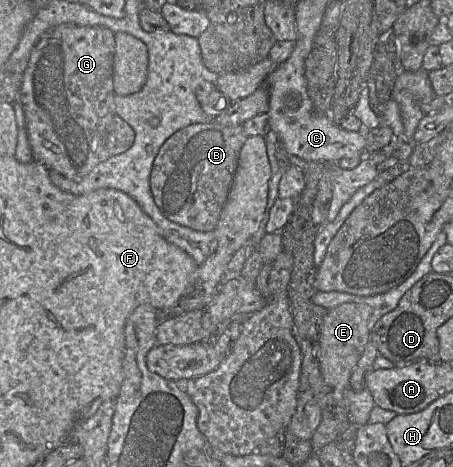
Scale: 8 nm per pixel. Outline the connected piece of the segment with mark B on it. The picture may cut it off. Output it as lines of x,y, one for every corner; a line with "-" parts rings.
213,121
191,124
171,135
161,146
150,174
151,192
161,213
182,226
214,231
247,137
242,125
224,126

